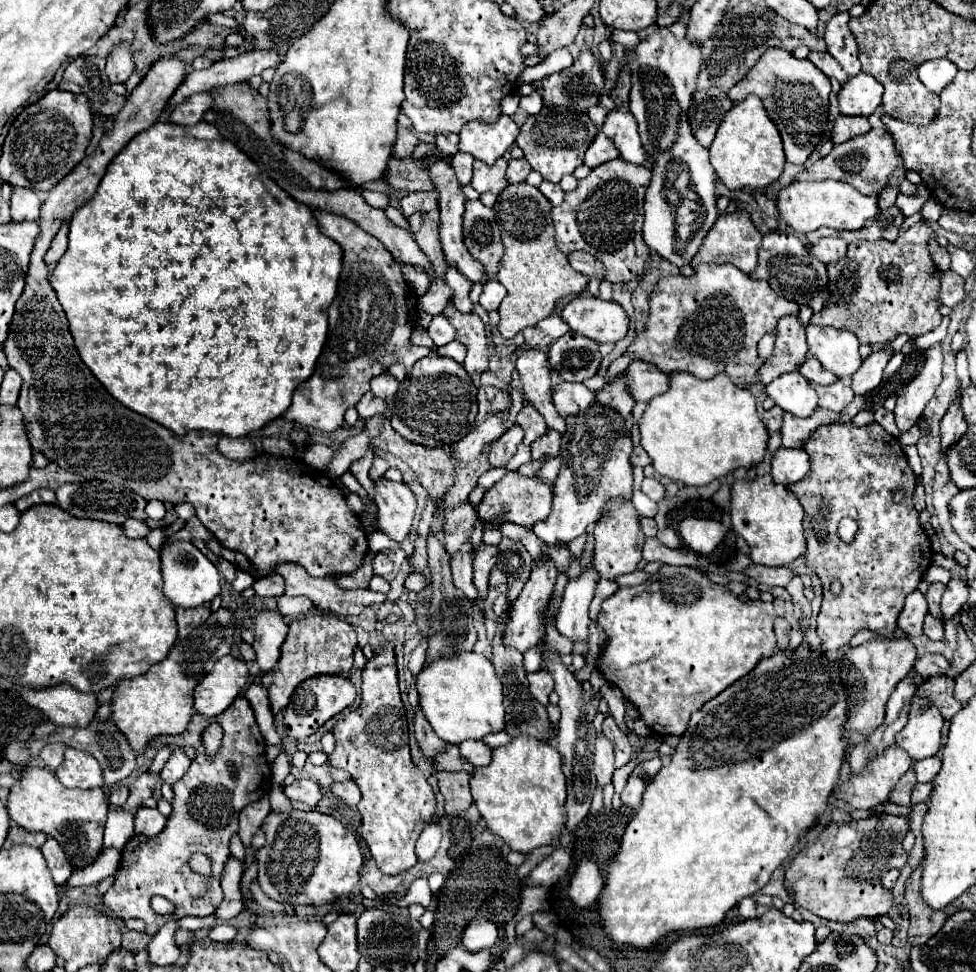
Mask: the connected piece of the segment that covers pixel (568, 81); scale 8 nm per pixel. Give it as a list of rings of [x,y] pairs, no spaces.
[[[585,50],[585,52],[581,52],[581,56],[569,68],[565,68],[561,72],[555,72],[555,74],[549,74],[545,78],[533,82],[533,84],[521,86],[519,94],[526,96],[529,92],[539,90],[541,96],[543,96],[545,106],[565,106],[565,108],[575,110],[575,112],[587,112],[587,108],[599,104],[603,84],[605,84],[605,72],[603,72],[603,66],[601,66],[599,58],[593,56],[589,50]]]

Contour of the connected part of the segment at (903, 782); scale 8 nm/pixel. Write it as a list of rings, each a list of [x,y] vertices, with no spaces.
[[[913,770],[905,772],[905,776],[897,782],[897,786],[893,788],[893,792],[889,794],[889,802],[899,804],[899,806],[911,806],[909,796],[911,796],[911,788],[913,788],[915,784],[917,784],[917,780],[915,780]]]

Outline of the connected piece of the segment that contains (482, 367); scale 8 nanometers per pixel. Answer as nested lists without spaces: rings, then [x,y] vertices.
[[[453,302],[445,306],[443,316],[447,316],[447,320],[455,326],[457,330],[455,340],[467,346],[467,358],[463,362],[463,368],[469,374],[485,372],[487,370],[487,336],[485,336],[485,326],[481,318],[475,312],[469,312],[469,314],[459,312],[453,306]]]

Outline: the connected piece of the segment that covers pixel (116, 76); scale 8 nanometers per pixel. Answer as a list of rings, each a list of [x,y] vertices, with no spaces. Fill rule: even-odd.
[[[117,46],[117,50],[109,54],[105,70],[107,70],[111,84],[127,82],[127,78],[133,72],[133,58],[129,58],[129,50],[125,50],[125,46]]]

